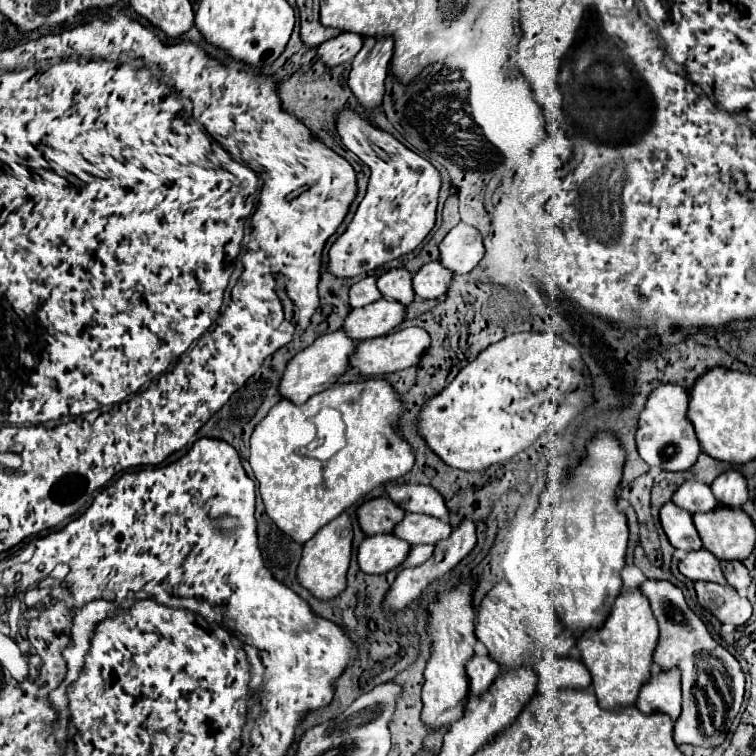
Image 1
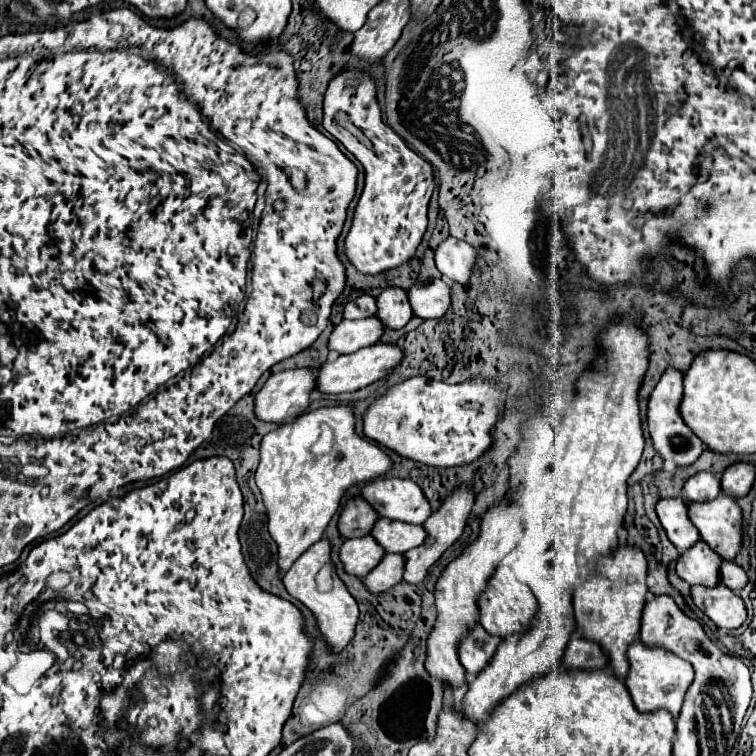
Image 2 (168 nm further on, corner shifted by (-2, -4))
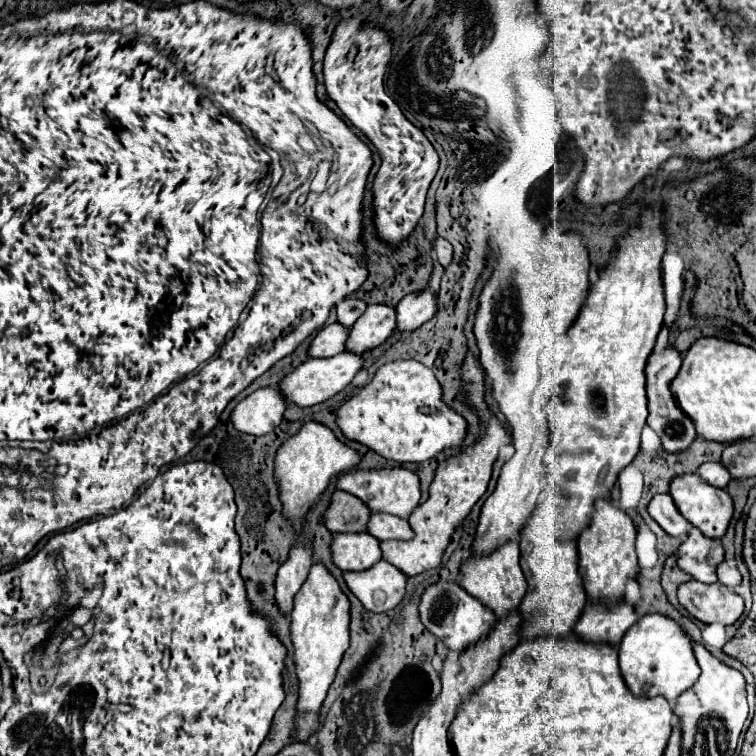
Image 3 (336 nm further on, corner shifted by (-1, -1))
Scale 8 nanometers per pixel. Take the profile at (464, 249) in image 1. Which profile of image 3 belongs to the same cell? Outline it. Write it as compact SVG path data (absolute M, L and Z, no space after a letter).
M438 237L438 239L434 241L434 251L436 251L436 257L438 257L440 265L442 265L442 267L448 267L450 261L452 261L452 245L450 245L446 239Z

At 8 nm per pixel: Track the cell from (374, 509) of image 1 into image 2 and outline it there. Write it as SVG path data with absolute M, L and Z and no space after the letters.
M353 496L353 498L347 498L347 502L341 510L337 530L345 538L367 536L377 518L379 518L379 514L363 498Z

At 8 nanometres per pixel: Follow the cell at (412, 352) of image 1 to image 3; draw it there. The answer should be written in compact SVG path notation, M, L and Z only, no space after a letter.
M344 351L340 355L326 357L326 359L314 357L314 359L308 359L306 363L302 363L300 367L296 367L292 373L288 373L280 381L278 387L290 403L296 403L300 407L312 407L316 403L322 403L322 401L334 397L342 389L346 389L352 383L352 379L362 371L362 367L364 367L364 357L358 353L352 353L352 351Z

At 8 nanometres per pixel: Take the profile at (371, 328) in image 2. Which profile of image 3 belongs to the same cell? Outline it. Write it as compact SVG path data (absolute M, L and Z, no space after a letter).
M332 323L332 325L318 331L308 353L312 357L334 357L334 355L346 351L348 335L350 335L350 329L346 325Z

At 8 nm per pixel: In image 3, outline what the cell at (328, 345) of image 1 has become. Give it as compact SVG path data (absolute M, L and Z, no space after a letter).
M262 387L250 393L232 411L232 423L238 431L250 435L266 435L282 423L288 407L286 397L276 387Z

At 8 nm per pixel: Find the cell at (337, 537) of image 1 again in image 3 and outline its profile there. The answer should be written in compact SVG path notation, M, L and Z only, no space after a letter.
M322 561L312 563L306 581L294 595L294 609L290 619L292 619L290 631L294 643L294 663L300 681L300 697L296 705L298 707L296 739L308 741L312 733L316 733L318 729L320 705L326 697L328 687L334 681L342 655L350 645L350 601Z

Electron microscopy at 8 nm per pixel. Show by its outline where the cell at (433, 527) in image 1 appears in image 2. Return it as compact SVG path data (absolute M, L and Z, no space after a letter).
M379 518L371 530L371 536L383 546L385 552L403 554L411 548L421 546L427 538L427 532L423 530L423 526Z

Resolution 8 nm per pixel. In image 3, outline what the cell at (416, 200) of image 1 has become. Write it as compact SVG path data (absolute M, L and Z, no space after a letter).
M360 17L342 21L326 51L324 87L328 99L340 109L340 117L380 155L380 169L370 189L374 197L374 227L380 241L398 247L410 237L424 213L426 191L438 171L438 155L422 131L404 119L400 107L396 107L392 97L384 91L390 57L392 43L384 31L362 25Z

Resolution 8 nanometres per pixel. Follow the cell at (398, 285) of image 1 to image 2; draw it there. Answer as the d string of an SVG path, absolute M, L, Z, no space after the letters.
M385 288L377 296L377 314L375 316L389 330L403 328L413 316L407 292L401 288Z

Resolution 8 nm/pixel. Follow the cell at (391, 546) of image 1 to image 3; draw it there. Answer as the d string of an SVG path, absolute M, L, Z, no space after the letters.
M338 533L332 539L332 557L342 571L362 571L382 559L380 543L368 533Z

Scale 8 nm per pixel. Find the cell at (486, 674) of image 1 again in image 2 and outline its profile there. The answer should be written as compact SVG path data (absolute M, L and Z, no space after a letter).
M477 622L477 626L473 626L473 630L469 630L469 634L465 634L465 642L461 642L461 646L457 646L457 654L463 662L463 668L469 674L479 674L493 658L499 642L501 642L501 638L487 634L485 628Z

